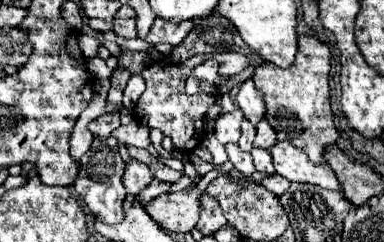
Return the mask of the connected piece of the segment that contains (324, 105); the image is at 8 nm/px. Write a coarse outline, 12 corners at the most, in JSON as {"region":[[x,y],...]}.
{"region":[[298,36],[290,68],[262,62],[264,118],[324,164],[338,140],[330,110],[330,48]]}

